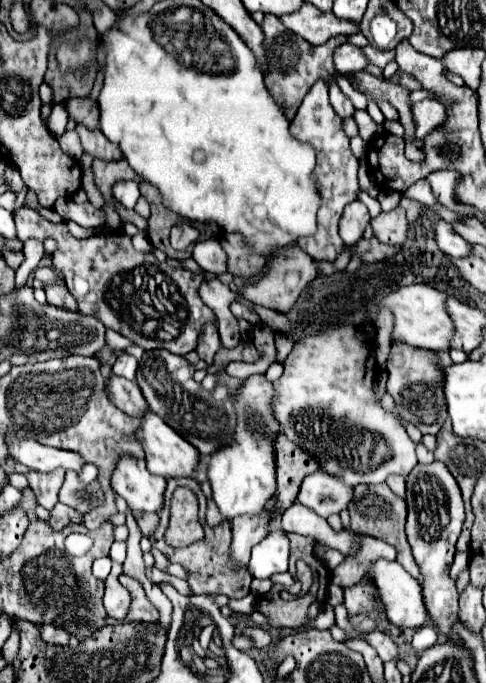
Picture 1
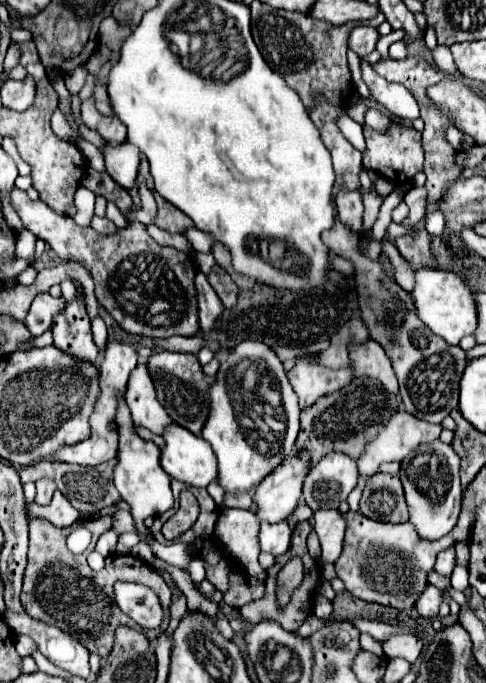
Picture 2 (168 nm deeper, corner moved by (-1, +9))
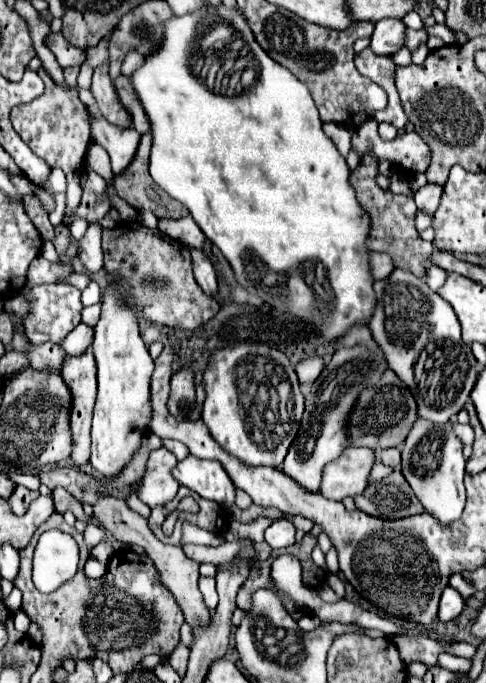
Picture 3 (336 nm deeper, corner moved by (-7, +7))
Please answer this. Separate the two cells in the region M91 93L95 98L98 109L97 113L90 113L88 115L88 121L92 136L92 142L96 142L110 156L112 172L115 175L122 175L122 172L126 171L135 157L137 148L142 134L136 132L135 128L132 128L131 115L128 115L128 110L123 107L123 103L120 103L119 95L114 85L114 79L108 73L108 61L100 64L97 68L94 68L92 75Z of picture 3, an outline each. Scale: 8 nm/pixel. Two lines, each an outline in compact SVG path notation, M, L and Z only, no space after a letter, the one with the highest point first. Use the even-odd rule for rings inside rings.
M108 61L94 68L92 77L90 91L97 101L97 114L116 126L132 127L131 115L128 115L128 110L120 103L114 79L108 73Z
M90 113L88 121L92 142L105 148L110 156L112 172L122 175L135 157L142 134L132 127L111 124L97 113Z

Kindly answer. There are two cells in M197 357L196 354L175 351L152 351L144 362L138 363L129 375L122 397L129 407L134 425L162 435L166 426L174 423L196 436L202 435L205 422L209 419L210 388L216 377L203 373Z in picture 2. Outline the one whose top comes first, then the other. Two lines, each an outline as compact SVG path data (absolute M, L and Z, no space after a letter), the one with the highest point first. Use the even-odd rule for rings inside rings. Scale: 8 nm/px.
M152 351L149 357L144 360L143 363L148 368L150 378L156 390L157 400L163 409L167 411L167 414L171 417L172 423L182 426L196 434L196 436L202 435L205 422L209 419L210 412L210 388L216 382L216 377L207 376L203 373L202 365L199 364L196 354L183 354L175 351Z
M143 362L131 371L123 397L129 407L132 423L162 435L171 417L157 400L148 368Z

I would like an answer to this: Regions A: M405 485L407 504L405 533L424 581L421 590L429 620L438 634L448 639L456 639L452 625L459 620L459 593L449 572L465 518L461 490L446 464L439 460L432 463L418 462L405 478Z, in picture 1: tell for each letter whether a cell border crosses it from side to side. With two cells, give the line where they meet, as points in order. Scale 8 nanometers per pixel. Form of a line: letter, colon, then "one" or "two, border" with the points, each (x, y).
A: one

